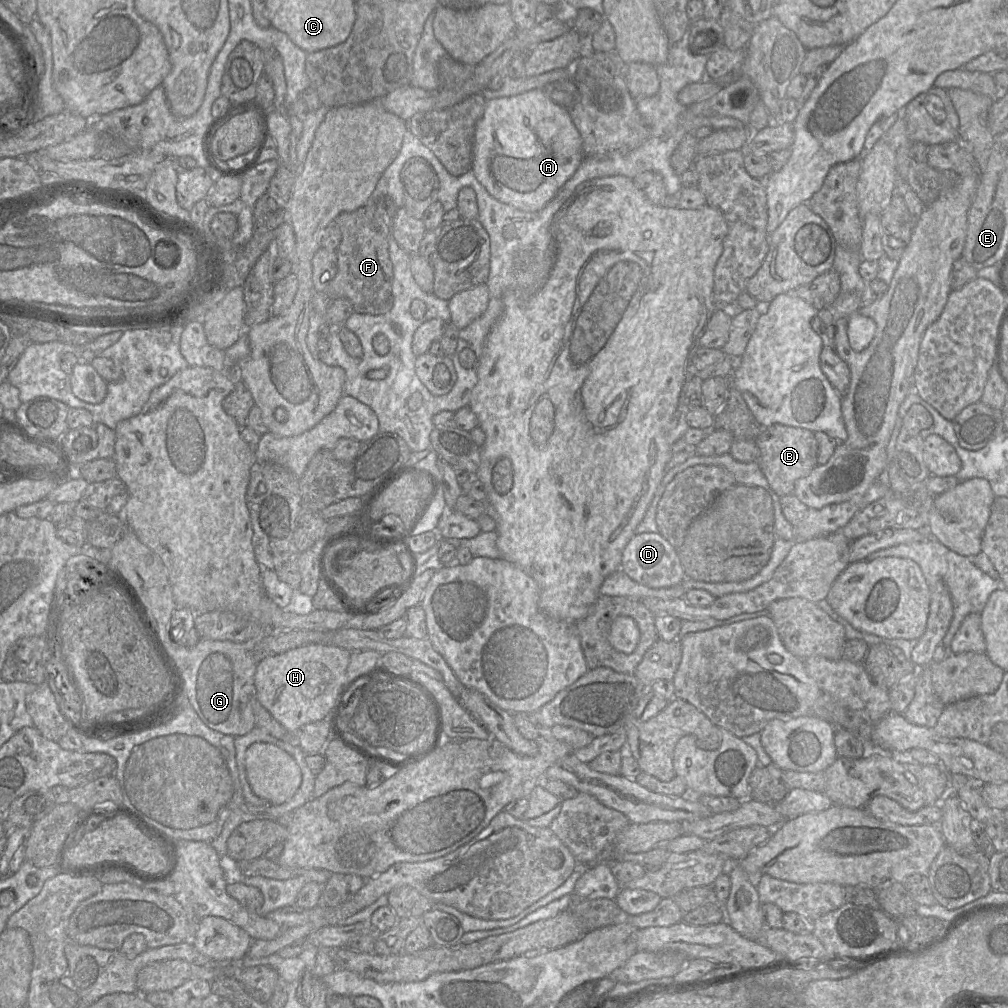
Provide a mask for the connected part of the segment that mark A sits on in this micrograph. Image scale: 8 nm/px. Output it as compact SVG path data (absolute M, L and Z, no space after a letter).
M543 89L486 101L484 113L475 127L471 171L496 199L526 212L539 211L554 198L584 159L582 138L569 109L551 100Z

